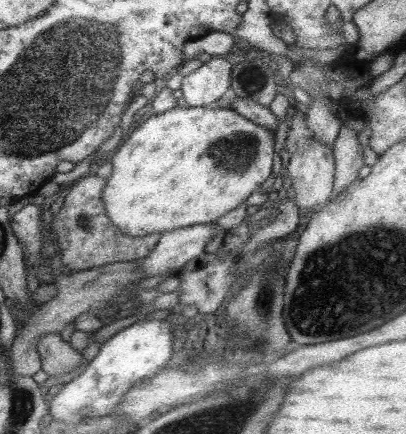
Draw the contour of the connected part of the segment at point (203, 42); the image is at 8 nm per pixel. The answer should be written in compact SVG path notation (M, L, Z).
M211 31L206 35L193 38L183 43L183 54L186 57L198 57L198 53L203 53L202 58L219 57L234 48L234 41L231 35L221 31Z

